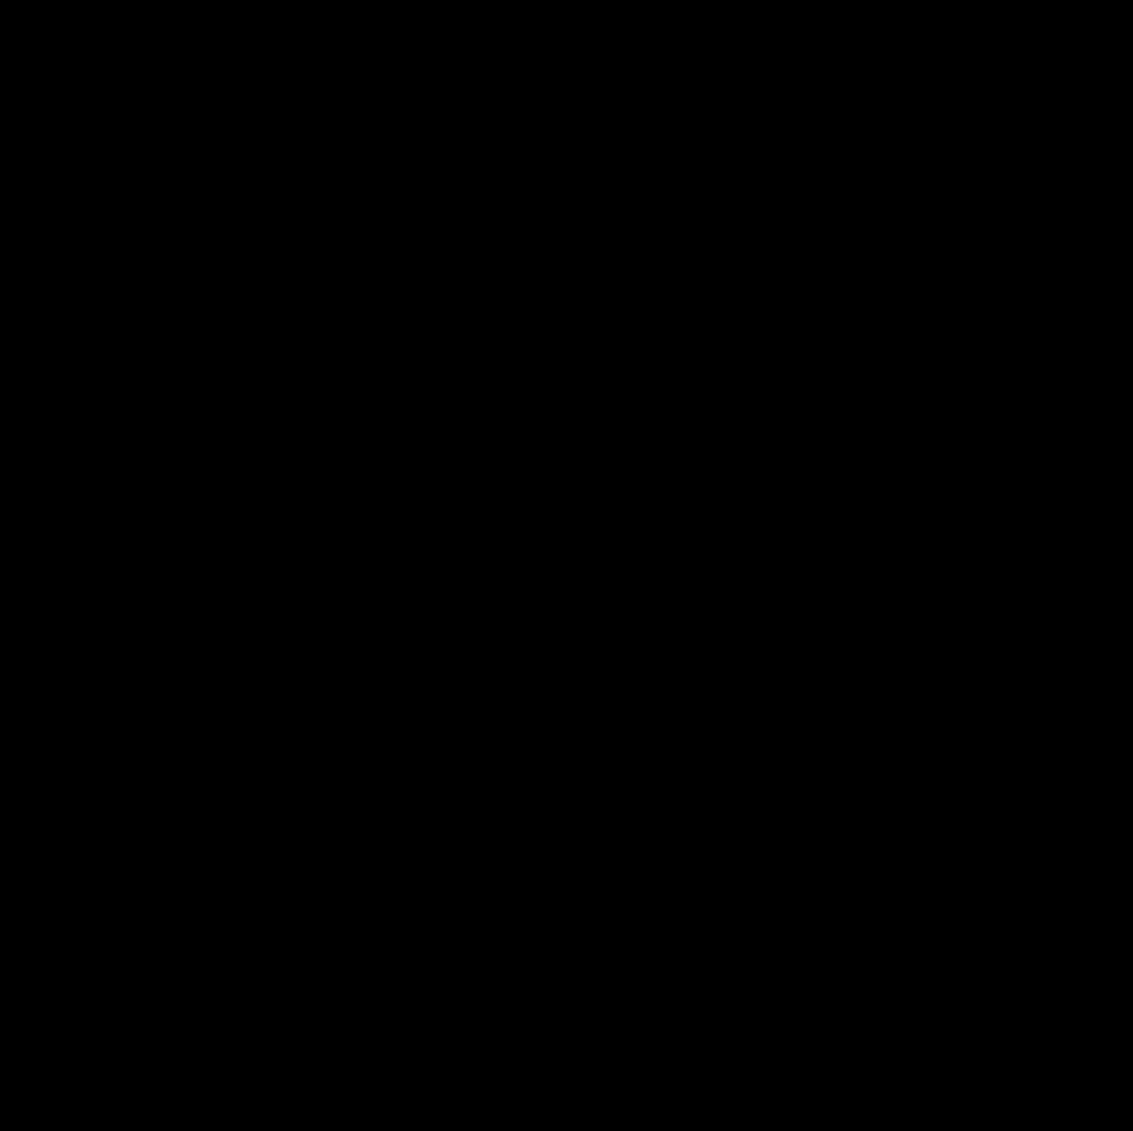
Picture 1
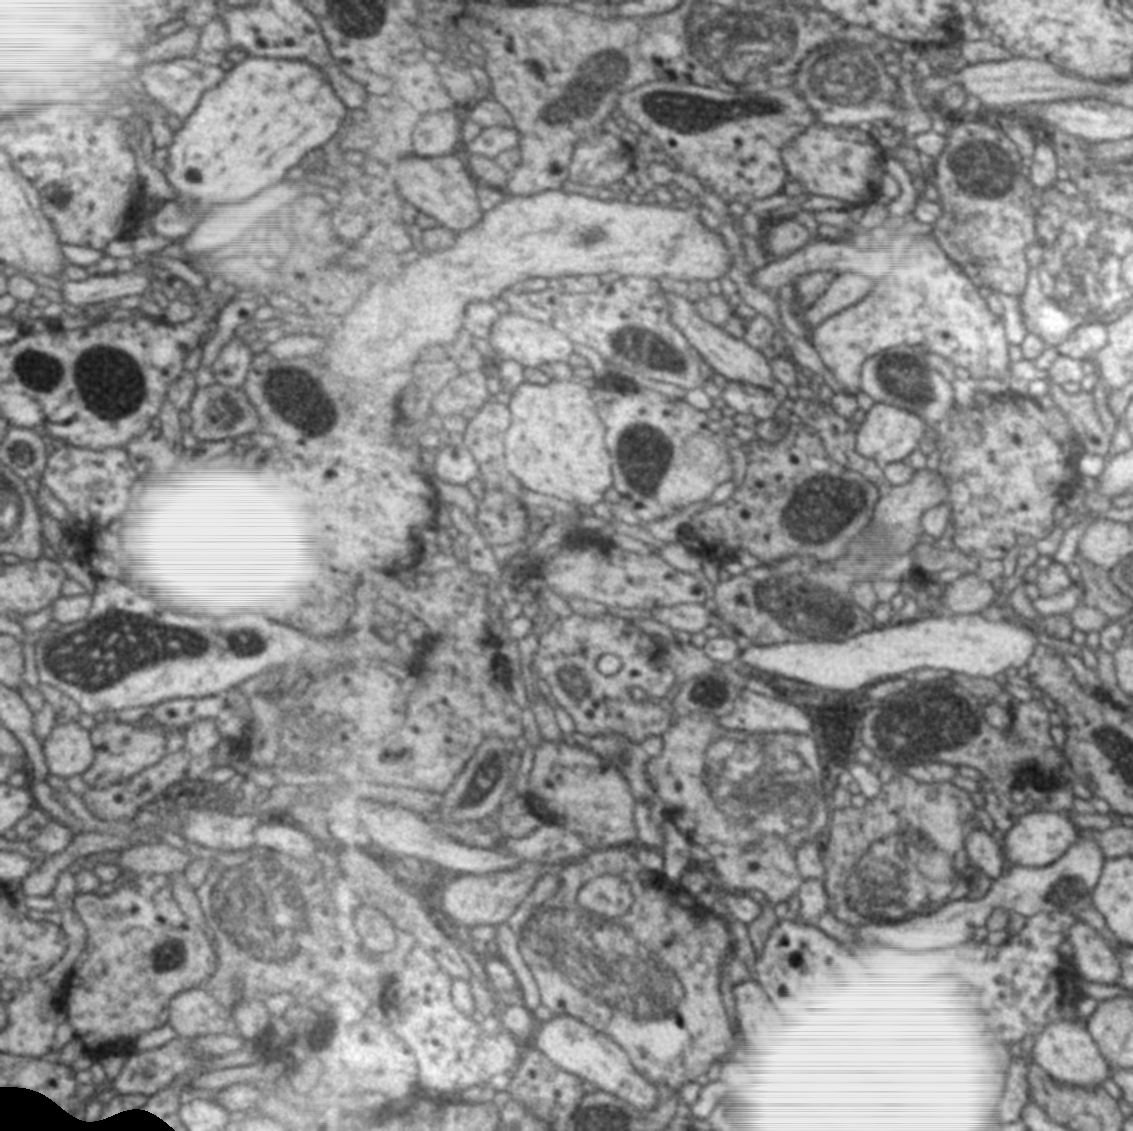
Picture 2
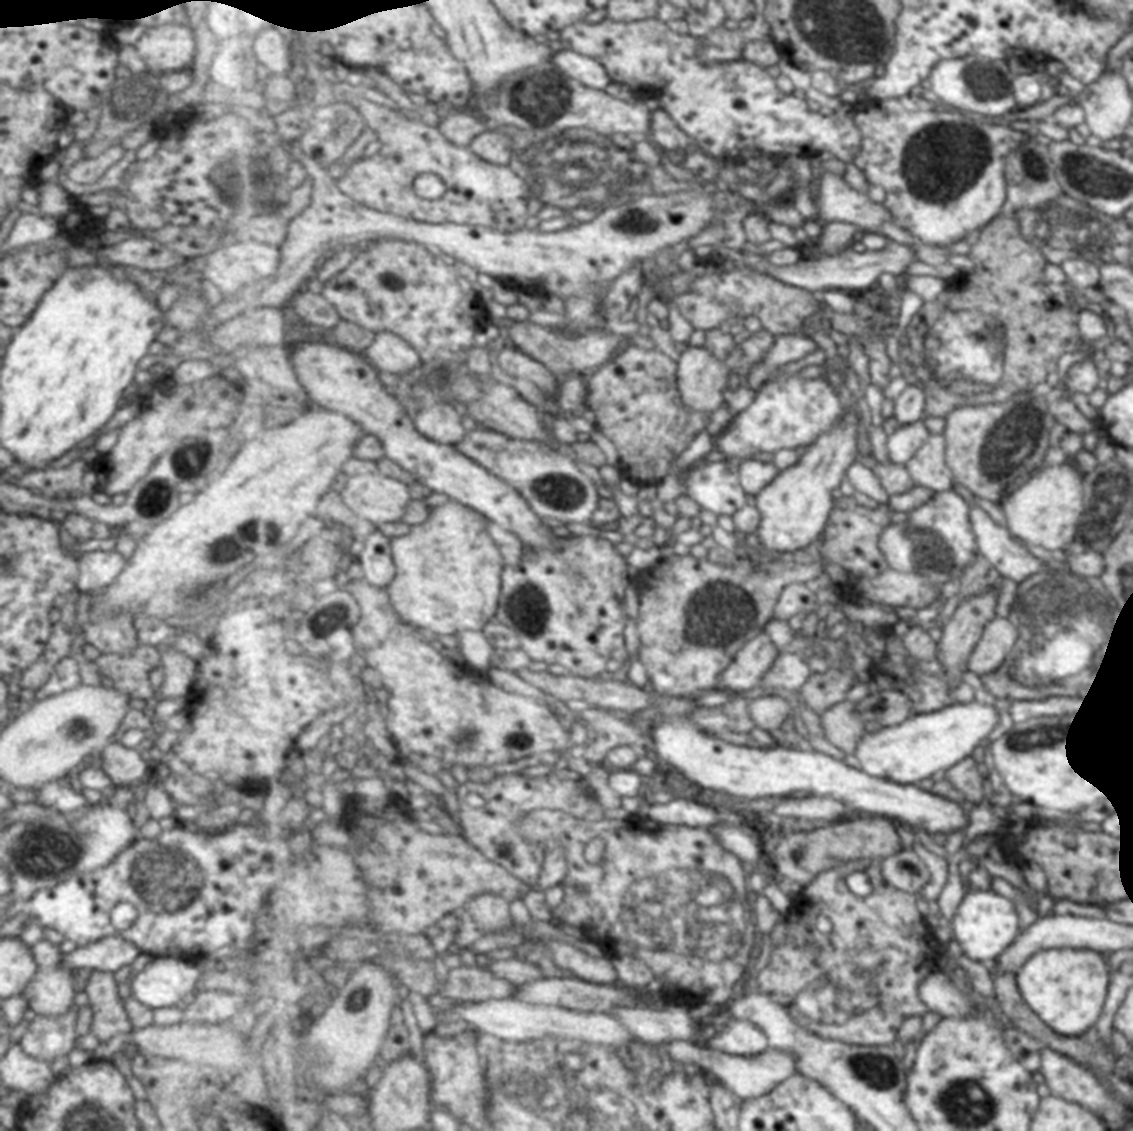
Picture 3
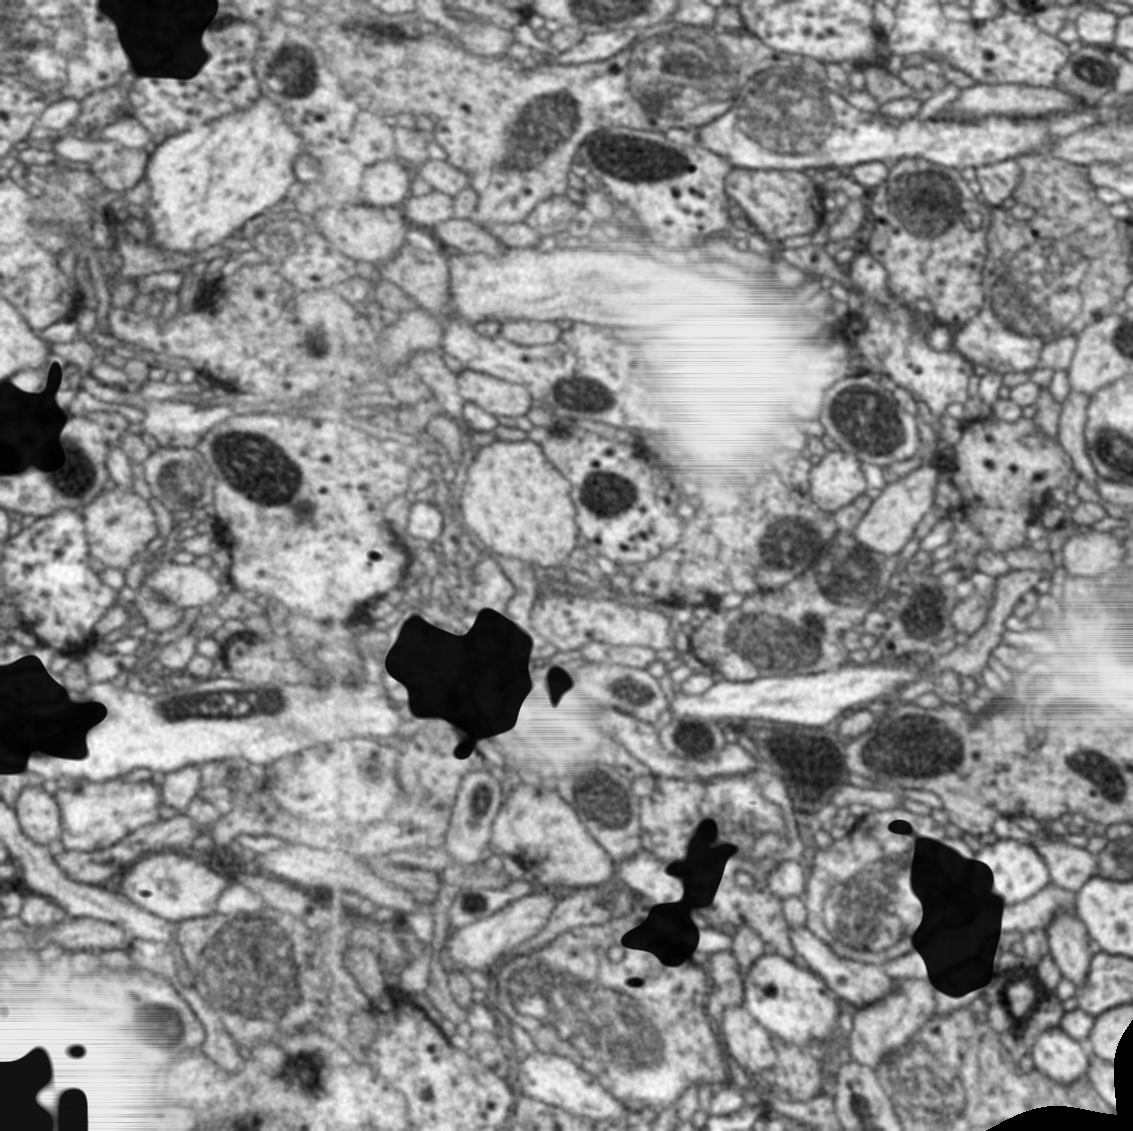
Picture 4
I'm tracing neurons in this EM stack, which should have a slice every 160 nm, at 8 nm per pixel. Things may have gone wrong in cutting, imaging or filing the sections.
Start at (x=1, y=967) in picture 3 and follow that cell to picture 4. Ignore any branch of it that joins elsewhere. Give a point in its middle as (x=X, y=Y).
(x=39, y=816)

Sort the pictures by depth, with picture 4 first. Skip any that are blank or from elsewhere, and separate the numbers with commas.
4, 2, 3

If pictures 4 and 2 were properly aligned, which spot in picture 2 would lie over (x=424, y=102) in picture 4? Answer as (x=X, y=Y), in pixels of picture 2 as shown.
(x=486, y=46)

